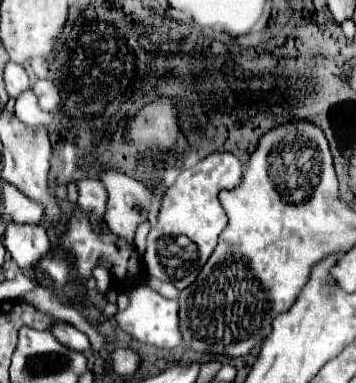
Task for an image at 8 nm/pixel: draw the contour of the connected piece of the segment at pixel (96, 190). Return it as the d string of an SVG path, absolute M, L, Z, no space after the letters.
M83 179L77 181L77 191L79 191L79 205L83 209L93 211L93 225L97 229L97 223L101 221L103 213L105 213L105 187L101 183L97 183L97 179Z

